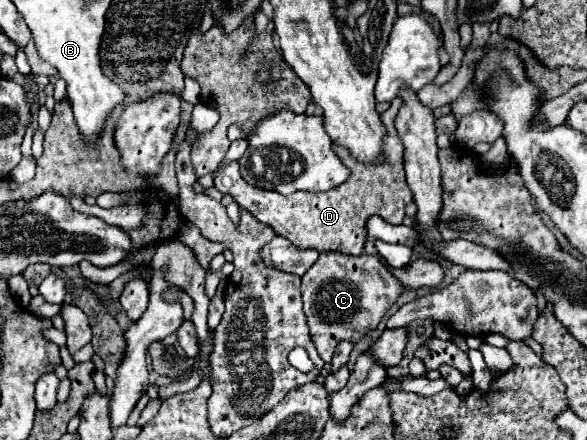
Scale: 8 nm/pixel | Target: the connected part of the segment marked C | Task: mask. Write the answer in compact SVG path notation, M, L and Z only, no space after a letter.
M321 253L315 265L301 277L301 293L303 293L303 311L307 315L307 323L311 329L311 339L325 363L331 363L333 351L339 341L349 339L351 343L357 343L369 329L375 329L381 321L381 317L387 313L387 309L397 301L397 297L403 293L401 283L387 271L387 267L381 263L375 255L341 255L341 253Z

